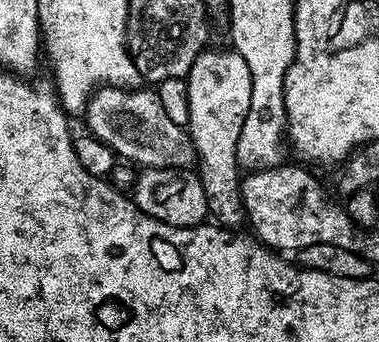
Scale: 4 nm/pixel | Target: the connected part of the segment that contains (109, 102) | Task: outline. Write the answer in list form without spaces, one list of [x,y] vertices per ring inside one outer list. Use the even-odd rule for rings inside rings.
[[[100,86],[92,92],[91,99],[87,102],[86,116],[87,124],[91,127],[88,128],[90,135],[97,137],[98,140],[105,141],[114,150],[116,157],[122,158],[135,166],[186,169],[196,163],[195,147],[191,144],[188,129],[166,116],[165,110],[159,101],[158,91],[146,92],[143,86],[136,87],[134,90],[114,86]]]

